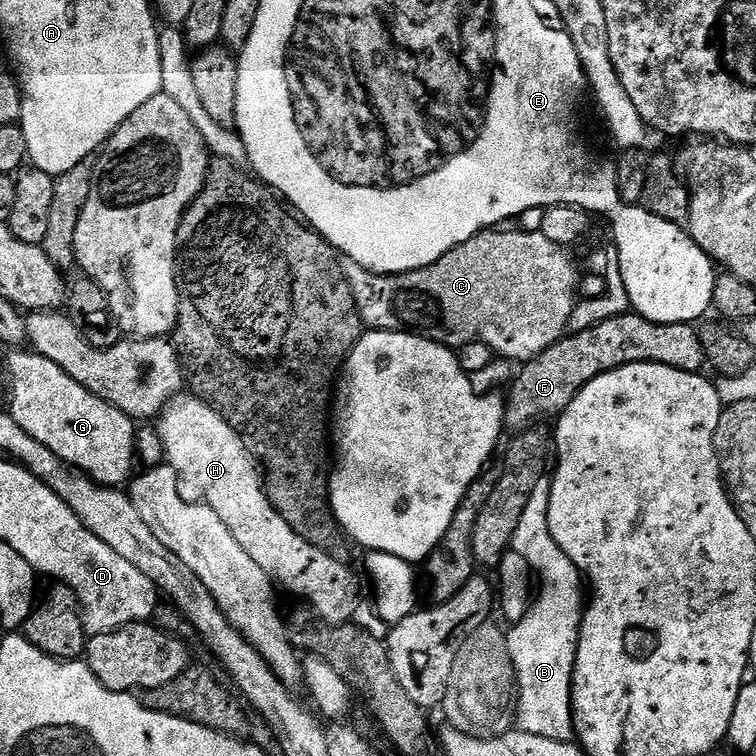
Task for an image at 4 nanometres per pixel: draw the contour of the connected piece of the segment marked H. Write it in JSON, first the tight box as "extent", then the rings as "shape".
{"extent":[158,394,356,624],"shape":[[[191,394],[181,395],[164,409],[158,431],[167,467],[176,473],[179,483],[189,484],[196,491],[195,499],[218,514],[230,534],[238,538],[238,546],[266,570],[272,581],[305,600],[323,623],[347,624],[353,619],[356,580],[348,573],[349,565],[310,546],[310,542],[290,530],[268,501],[242,438],[209,404],[203,404]]]}

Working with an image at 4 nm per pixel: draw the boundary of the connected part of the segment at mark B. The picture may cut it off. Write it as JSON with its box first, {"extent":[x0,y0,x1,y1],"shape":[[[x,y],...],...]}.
{"extent":[506,476,582,741],"shape":[[[546,476],[534,484],[534,490],[531,491],[530,498],[528,498],[526,502],[526,510],[522,510],[522,518],[518,518],[518,530],[514,530],[514,534],[512,535],[511,551],[522,554],[522,558],[526,558],[526,562],[530,562],[535,579],[538,581],[538,591],[535,593],[534,599],[531,601],[528,611],[525,612],[523,616],[519,617],[515,623],[513,623],[516,625],[514,625],[512,629],[507,629],[506,643],[508,645],[508,657],[510,658],[512,669],[516,675],[515,723],[518,725],[519,731],[529,732],[530,734],[538,734],[538,738],[571,741],[574,736],[574,725],[572,723],[572,671],[576,665],[576,642],[580,639],[580,617],[582,615],[582,596],[580,600],[580,584],[582,588],[582,573],[580,569],[574,566],[574,562],[570,562],[570,558],[566,558],[566,554],[560,549],[558,542],[554,542],[554,538],[550,534],[550,526],[548,525],[550,484],[551,479]]]}

